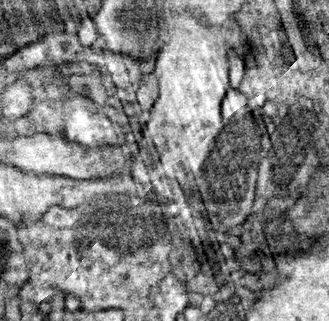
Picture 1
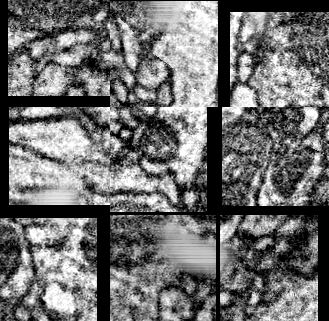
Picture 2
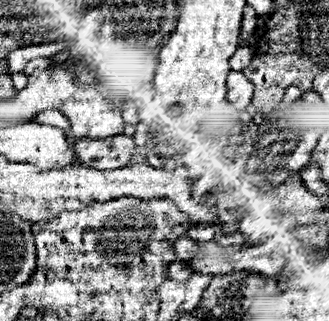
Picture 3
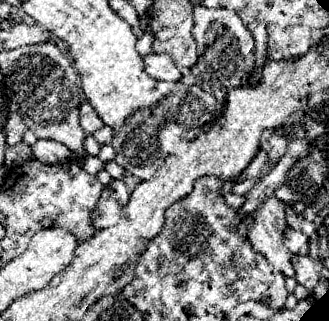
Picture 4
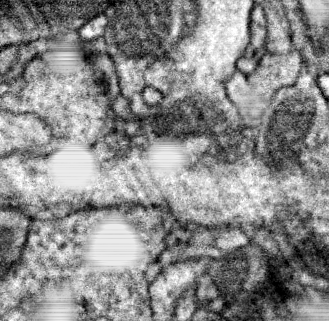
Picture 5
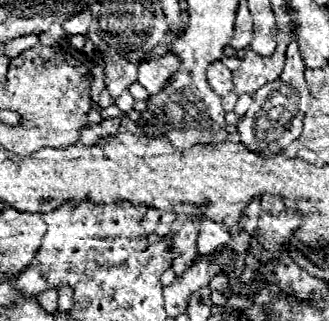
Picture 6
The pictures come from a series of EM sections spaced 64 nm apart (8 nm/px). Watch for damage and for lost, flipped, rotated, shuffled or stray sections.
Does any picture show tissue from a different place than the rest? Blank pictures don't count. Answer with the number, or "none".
none

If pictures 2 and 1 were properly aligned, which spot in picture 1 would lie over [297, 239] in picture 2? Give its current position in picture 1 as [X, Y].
[307, 222]

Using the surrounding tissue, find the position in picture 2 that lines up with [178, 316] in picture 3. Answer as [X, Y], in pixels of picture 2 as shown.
[181, 318]

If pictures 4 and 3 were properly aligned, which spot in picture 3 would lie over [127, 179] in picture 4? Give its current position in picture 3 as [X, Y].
[140, 147]

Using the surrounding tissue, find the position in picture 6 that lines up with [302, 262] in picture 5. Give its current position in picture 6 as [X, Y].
[287, 258]

